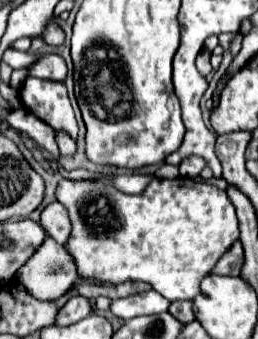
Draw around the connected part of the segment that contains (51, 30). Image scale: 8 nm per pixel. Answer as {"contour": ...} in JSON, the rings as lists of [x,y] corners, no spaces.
{"contour":[[[50,18],[48,24],[46,24],[46,28],[44,28],[44,32],[40,34],[40,38],[42,38],[46,44],[50,44],[50,46],[62,46],[66,34],[64,34],[64,30],[56,24],[56,20]]]}

